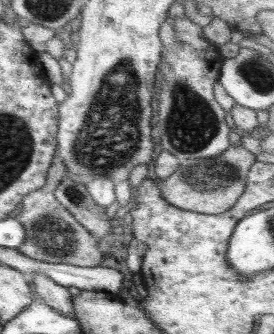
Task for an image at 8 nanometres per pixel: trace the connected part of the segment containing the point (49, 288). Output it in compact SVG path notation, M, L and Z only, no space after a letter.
M35 272L28 278L35 284L35 292L37 292L37 296L41 296L42 302L48 304L59 314L74 316L73 296L69 293L68 288L55 284L48 276L40 272Z

